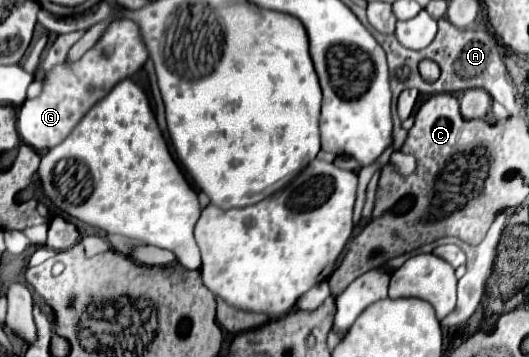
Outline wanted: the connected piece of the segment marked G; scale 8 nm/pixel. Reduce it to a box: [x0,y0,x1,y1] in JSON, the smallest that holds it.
[18,20,148,150]

